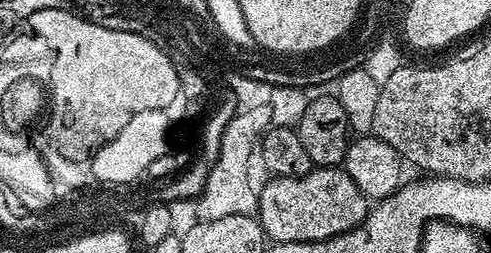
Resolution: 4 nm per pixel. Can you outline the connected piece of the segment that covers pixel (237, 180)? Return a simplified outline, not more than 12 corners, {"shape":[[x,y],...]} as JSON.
{"shape":[[267,106],[235,115],[194,218],[255,215],[251,159],[269,126]]}

